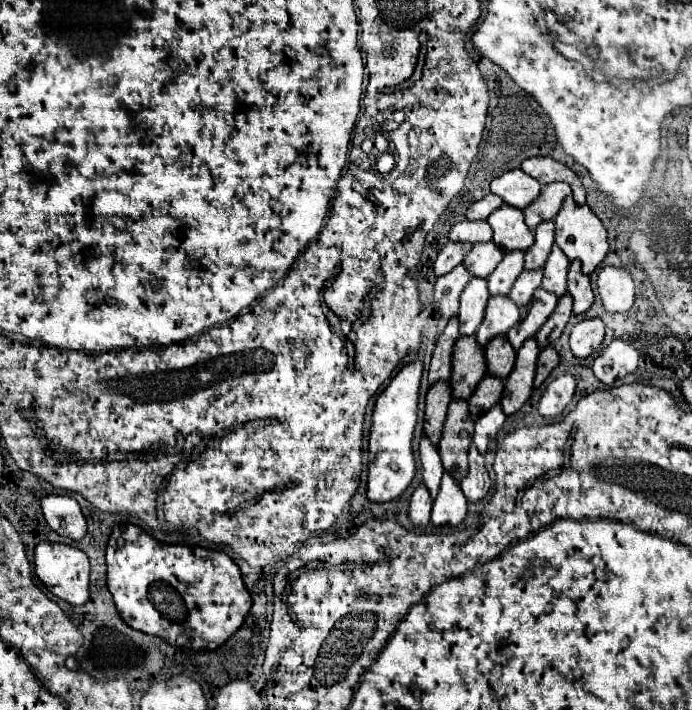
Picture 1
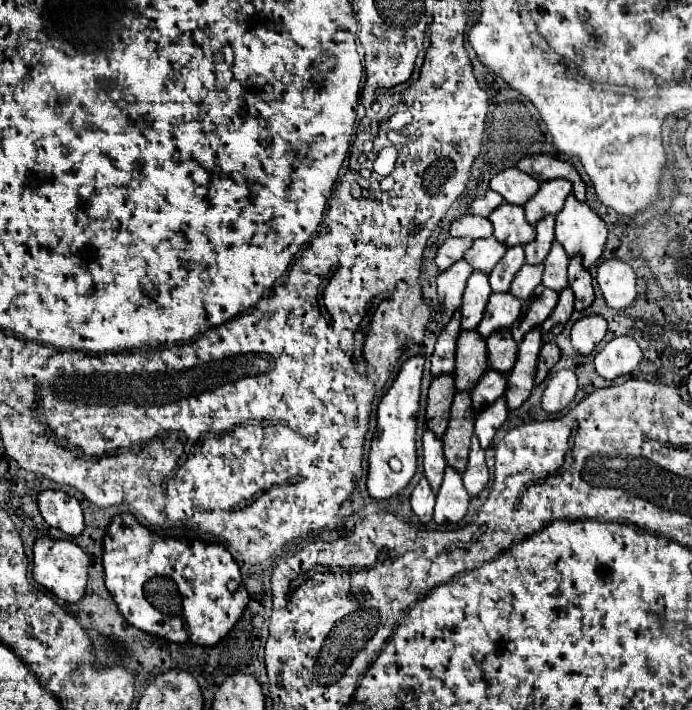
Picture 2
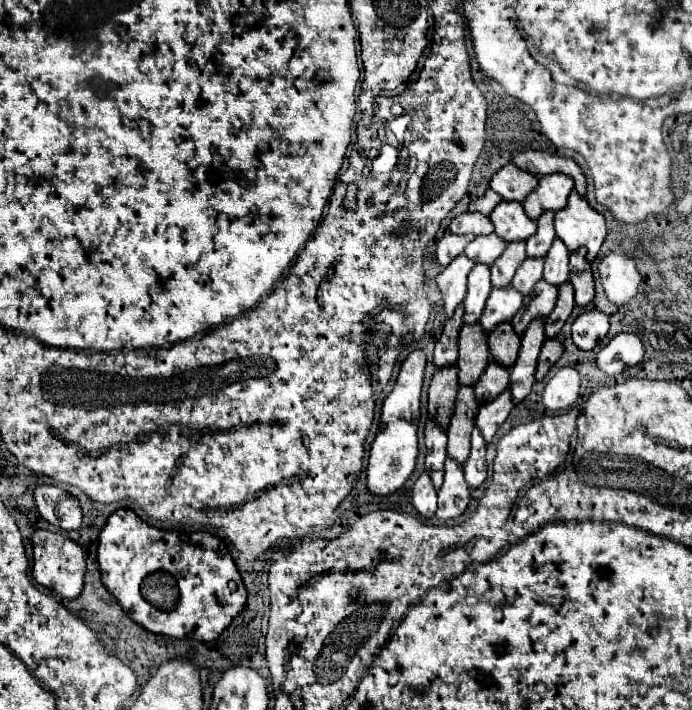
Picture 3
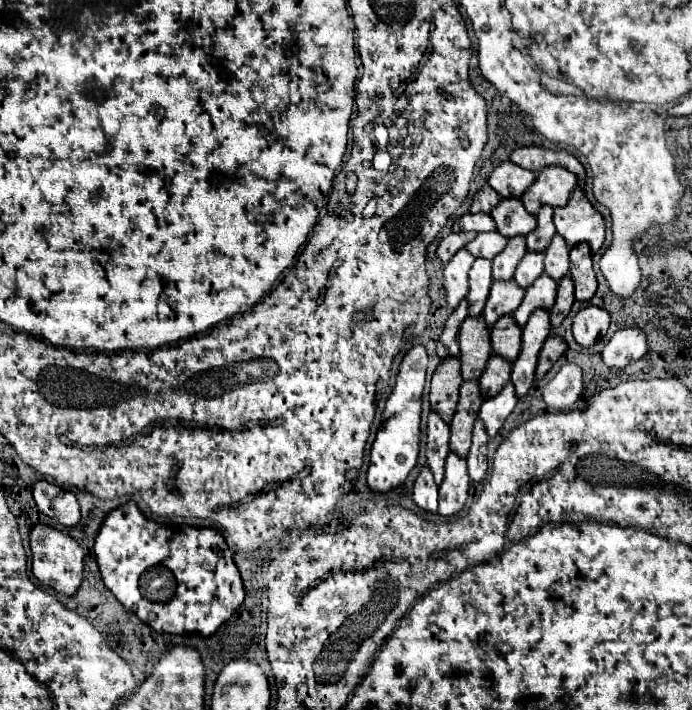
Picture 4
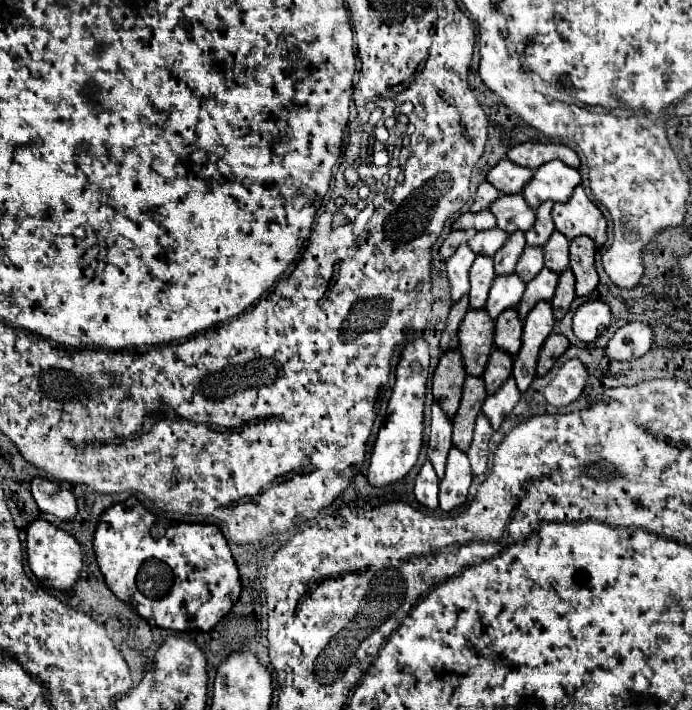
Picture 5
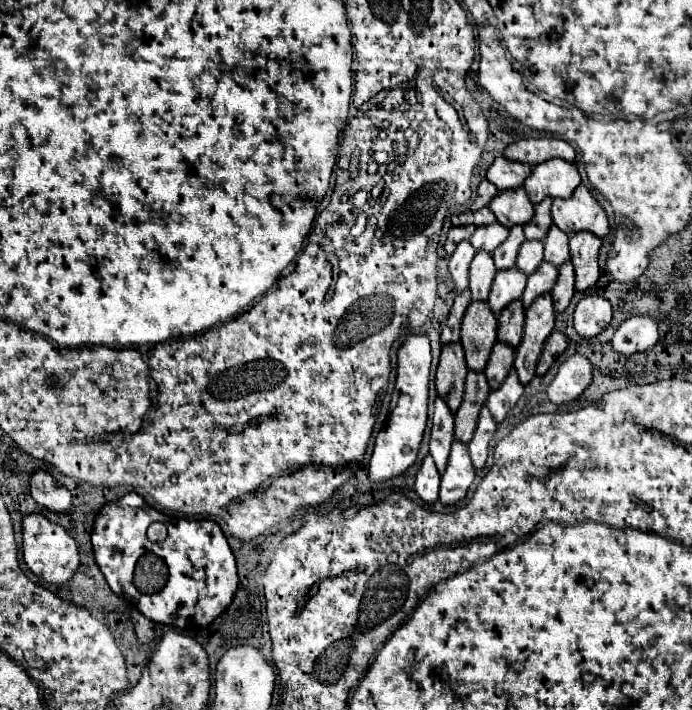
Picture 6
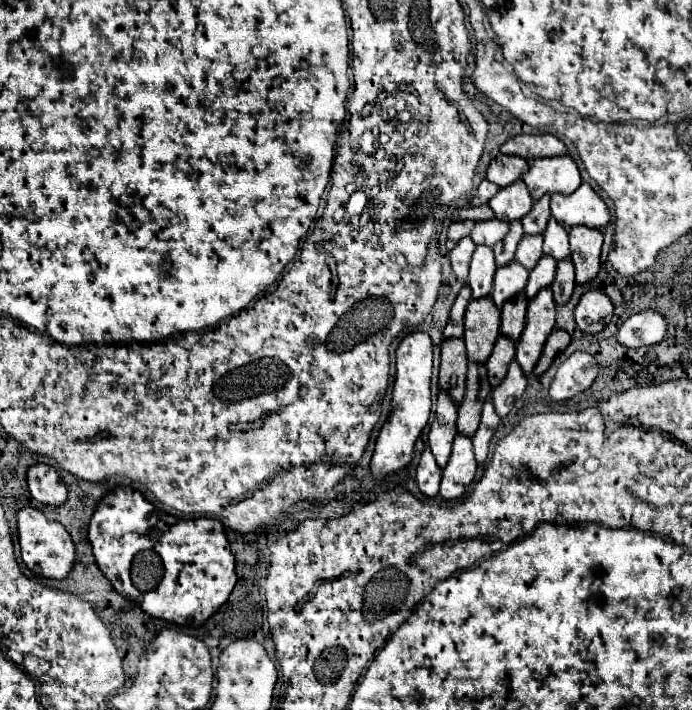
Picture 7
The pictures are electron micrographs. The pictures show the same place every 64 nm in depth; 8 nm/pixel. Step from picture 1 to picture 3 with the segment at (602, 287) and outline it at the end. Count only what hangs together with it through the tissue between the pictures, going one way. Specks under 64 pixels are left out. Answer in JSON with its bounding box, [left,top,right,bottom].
[598,248,640,304]

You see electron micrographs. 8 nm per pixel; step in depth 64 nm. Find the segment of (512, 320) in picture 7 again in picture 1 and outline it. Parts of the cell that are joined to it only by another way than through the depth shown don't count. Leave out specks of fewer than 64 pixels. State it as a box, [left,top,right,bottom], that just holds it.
[484,336,516,380]

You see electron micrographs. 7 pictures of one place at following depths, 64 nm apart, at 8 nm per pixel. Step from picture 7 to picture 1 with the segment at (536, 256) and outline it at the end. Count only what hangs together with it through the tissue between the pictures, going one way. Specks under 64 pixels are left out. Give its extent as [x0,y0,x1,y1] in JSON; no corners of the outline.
[508,270,542,306]

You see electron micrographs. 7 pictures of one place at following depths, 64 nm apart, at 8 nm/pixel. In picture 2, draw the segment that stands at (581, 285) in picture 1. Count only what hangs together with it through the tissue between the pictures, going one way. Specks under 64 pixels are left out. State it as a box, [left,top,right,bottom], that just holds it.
[568,256,594,312]

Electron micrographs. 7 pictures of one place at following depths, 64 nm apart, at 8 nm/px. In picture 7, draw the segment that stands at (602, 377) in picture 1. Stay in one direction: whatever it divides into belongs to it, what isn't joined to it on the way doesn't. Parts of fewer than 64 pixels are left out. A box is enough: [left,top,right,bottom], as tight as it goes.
[616,310,666,350]

